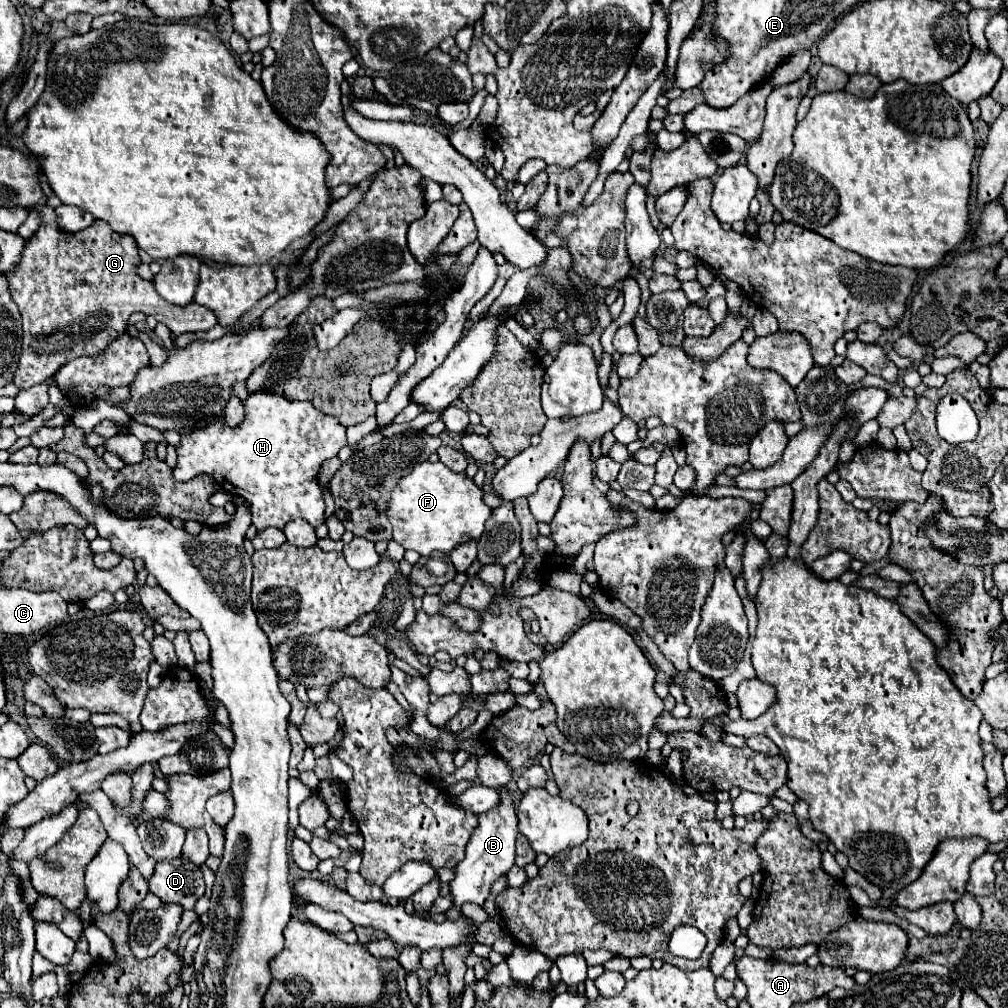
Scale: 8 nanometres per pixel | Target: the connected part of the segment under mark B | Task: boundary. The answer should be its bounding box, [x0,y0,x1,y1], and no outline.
[447,790,519,920]

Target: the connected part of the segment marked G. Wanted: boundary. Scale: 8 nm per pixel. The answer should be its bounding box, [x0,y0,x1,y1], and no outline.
[5,204,219,390]

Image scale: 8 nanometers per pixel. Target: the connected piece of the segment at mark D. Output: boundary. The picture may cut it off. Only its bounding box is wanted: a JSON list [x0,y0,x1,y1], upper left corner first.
[149,858,205,910]

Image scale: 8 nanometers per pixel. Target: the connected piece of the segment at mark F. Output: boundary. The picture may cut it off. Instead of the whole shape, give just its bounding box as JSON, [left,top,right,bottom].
[387,462,491,556]

